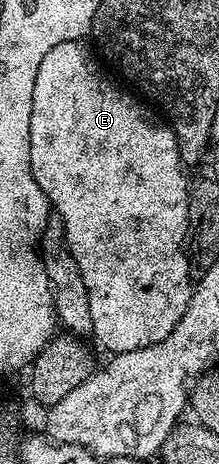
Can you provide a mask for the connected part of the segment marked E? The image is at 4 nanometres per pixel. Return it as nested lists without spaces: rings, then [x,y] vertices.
[[[64,39],[62,45],[54,45],[54,49],[50,49],[50,53],[46,53],[46,57],[42,57],[42,65],[38,65],[38,77],[34,81],[34,109],[30,113],[30,169],[34,173],[34,181],[38,181],[38,189],[42,189],[42,193],[48,198],[55,218],[59,219],[60,224],[64,227],[64,244],[70,249],[70,253],[82,273],[82,281],[86,281],[86,289],[90,297],[91,338],[96,338],[108,350],[108,353],[119,353],[142,349],[162,341],[162,337],[170,334],[174,325],[178,325],[178,321],[182,321],[182,317],[190,305],[190,297],[194,290],[193,276],[188,276],[190,255],[186,250],[190,179],[189,176],[184,176],[186,171],[180,162],[176,132],[167,122],[161,121],[159,118],[156,120],[147,111],[149,108],[139,98],[132,99],[133,92],[131,90],[125,89],[119,82],[116,82],[117,84],[111,83],[104,76],[103,69],[96,64],[97,56],[91,50],[88,52],[83,47],[84,45],[79,39]]]

